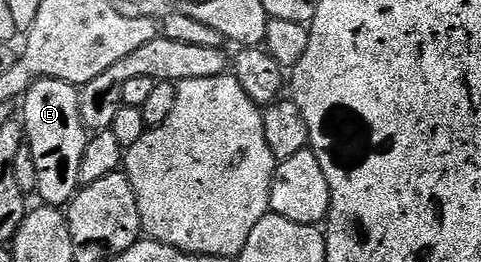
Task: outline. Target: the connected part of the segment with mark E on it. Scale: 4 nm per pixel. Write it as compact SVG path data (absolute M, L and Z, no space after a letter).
M43 78L23 96L24 138L30 147L37 169L36 192L48 207L62 208L70 203L80 184L81 160L84 157L89 131L82 119L78 88L56 78Z

